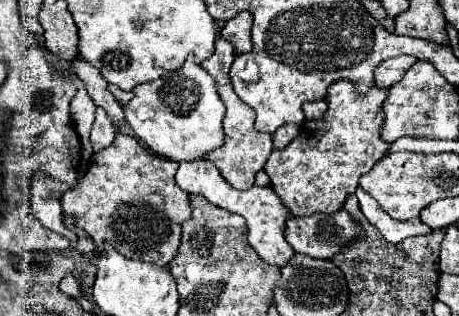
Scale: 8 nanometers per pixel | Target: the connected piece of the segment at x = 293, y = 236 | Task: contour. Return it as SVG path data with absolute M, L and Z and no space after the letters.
M341 208L335 214L311 214L311 216L287 220L285 238L293 246L295 252L299 252L303 256L311 256L311 258L329 260L329 258L333 258L335 254L339 254L345 248L345 242L349 244L353 240L363 238L363 228L355 222L355 218L351 218L347 214L345 208Z

